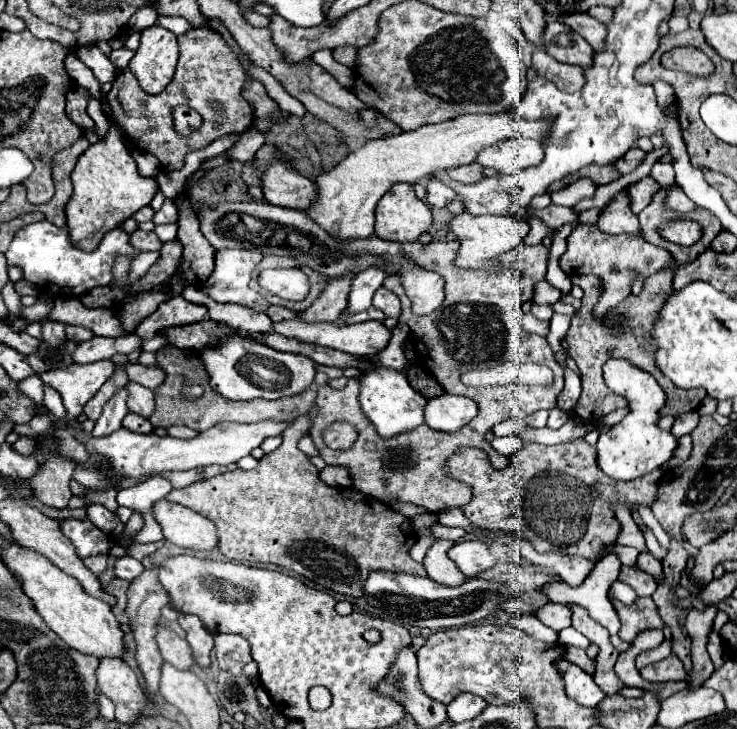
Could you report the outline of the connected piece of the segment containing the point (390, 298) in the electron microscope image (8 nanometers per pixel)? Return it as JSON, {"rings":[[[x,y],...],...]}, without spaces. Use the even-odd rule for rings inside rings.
{"rings":[[[378,288],[378,292],[374,294],[372,304],[374,304],[378,310],[382,310],[388,318],[398,318],[398,316],[400,316],[400,310],[402,310],[398,296],[396,296],[394,292],[388,292],[386,288]]]}

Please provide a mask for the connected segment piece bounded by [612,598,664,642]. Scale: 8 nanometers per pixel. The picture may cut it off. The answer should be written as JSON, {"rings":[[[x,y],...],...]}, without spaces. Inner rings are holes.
{"rings":[[[636,598],[636,602],[632,606],[620,604],[616,600],[612,600],[612,604],[616,606],[616,612],[622,620],[622,628],[620,628],[618,636],[624,642],[632,642],[636,638],[636,634],[642,630],[664,628],[664,622],[662,622],[652,598]]]}

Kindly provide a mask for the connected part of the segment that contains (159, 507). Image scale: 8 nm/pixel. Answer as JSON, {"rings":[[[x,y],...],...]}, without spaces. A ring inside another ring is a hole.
{"rings":[[[168,500],[154,504],[154,516],[167,540],[161,548],[161,562],[174,555],[190,555],[192,550],[210,552],[218,548],[216,526],[212,520],[206,520],[206,516],[192,512],[186,506],[170,504]]]}

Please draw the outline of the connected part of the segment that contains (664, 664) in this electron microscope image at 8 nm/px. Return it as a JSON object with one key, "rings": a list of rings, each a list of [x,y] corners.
{"rings":[[[670,654],[668,658],[656,662],[656,664],[650,664],[646,668],[640,670],[642,678],[650,680],[650,682],[666,682],[666,680],[684,680],[688,674],[682,666],[682,662],[678,660],[676,654]]]}

